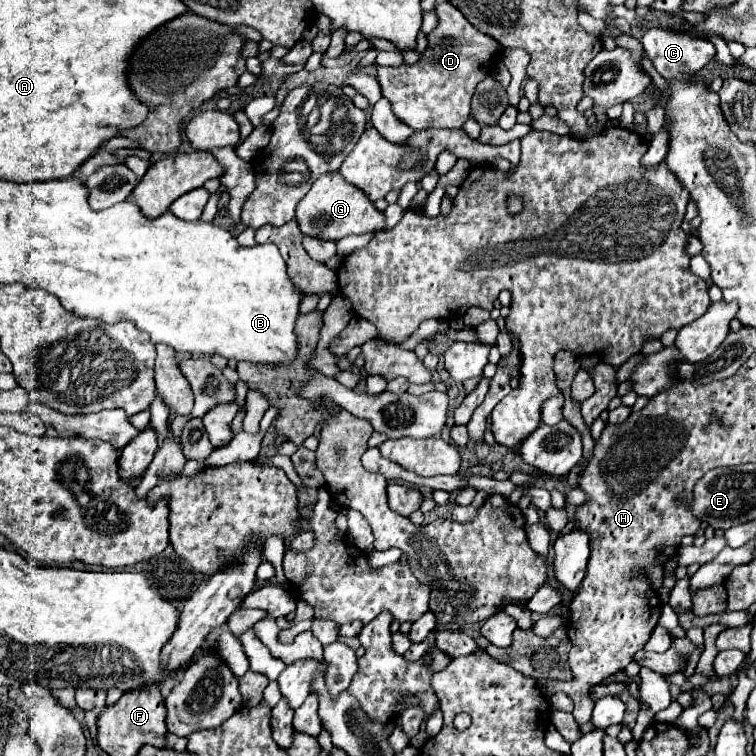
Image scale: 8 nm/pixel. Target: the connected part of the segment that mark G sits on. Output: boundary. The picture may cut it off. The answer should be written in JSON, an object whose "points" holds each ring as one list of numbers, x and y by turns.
{"points":[[339,171,325,173,313,183,309,193,299,201,295,219,303,235,329,241,339,241,347,235,363,235,367,231,379,231,385,225,383,211,377,211,373,201,369,201,369,197,359,191,359,187,345,181]]}

